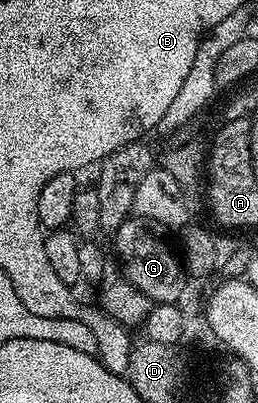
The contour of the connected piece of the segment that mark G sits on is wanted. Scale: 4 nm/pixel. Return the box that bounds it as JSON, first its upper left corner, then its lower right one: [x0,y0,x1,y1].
[113,218,189,304]

